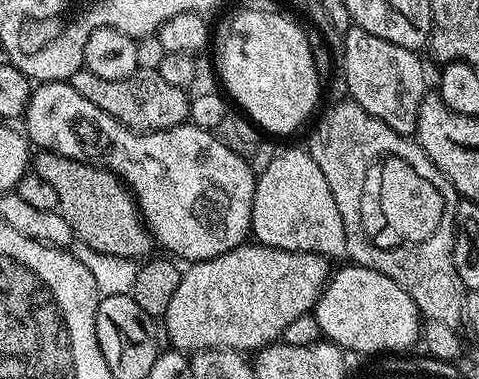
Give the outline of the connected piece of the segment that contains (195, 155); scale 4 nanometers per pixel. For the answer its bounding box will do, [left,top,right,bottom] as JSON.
[23,81,255,263]

